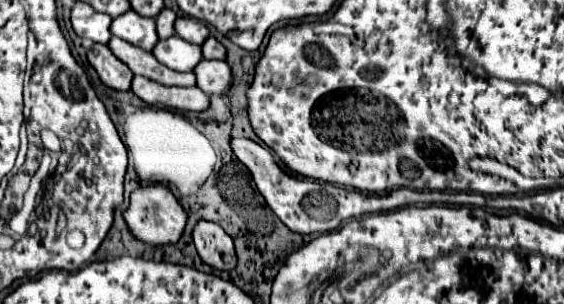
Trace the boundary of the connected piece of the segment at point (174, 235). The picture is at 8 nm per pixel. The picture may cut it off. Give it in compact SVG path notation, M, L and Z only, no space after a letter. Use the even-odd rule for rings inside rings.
M148 184L148 186L140 186L130 194L130 206L122 212L124 222L130 230L130 234L140 240L146 242L150 246L166 246L166 244L176 244L186 228L188 222L188 214L182 208L182 204L176 200L176 196L172 194L172 190L162 184Z

